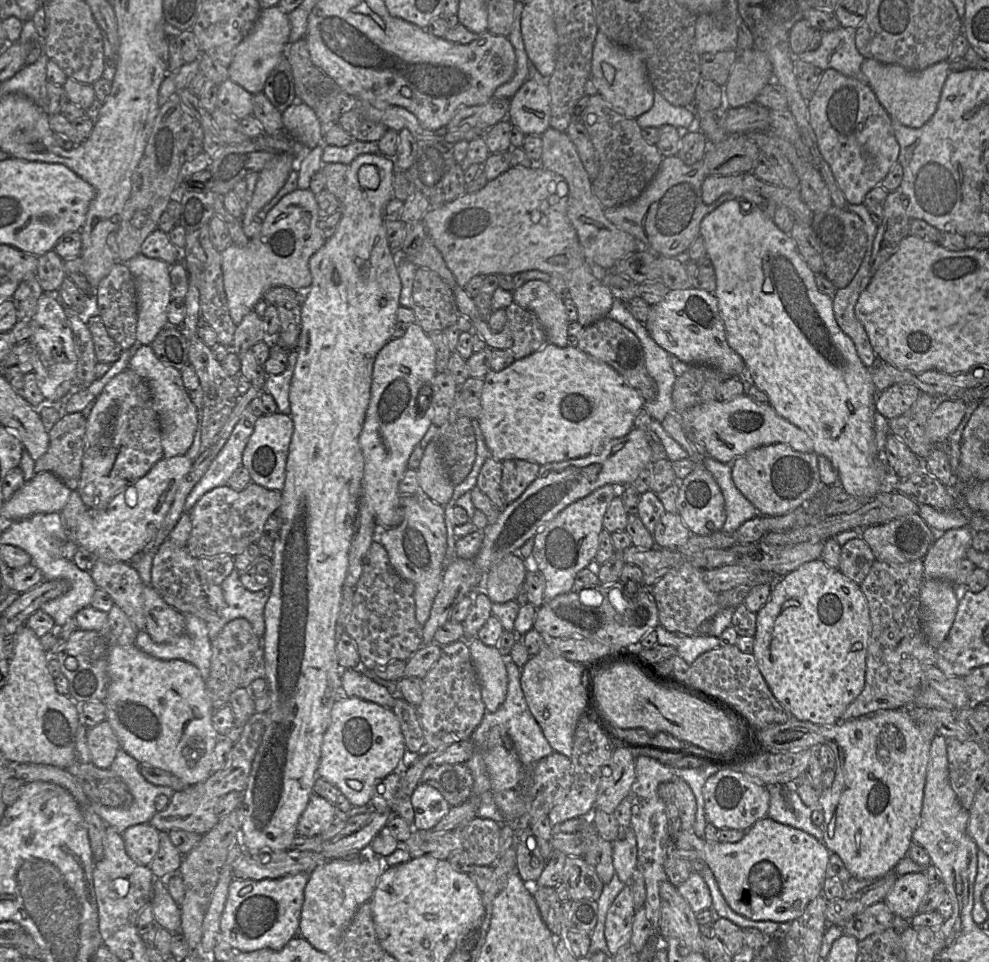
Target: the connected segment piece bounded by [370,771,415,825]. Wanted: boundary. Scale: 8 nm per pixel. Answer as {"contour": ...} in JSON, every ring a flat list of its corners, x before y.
{"contour":[[395,771,384,778,375,787,375,795,371,799,370,806,378,813,391,812,401,816,413,825,415,811,411,803,411,797,401,791,401,773]]}

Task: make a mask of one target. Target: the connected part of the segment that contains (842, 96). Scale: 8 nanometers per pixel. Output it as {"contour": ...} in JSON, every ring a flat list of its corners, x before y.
{"contour":[[834,69,823,72,814,95,808,101,808,113,820,152,830,166,846,200,850,204,862,204,866,194,880,185,894,164,898,162,900,147,894,134,890,115,879,104,870,86,863,85,856,79]]}

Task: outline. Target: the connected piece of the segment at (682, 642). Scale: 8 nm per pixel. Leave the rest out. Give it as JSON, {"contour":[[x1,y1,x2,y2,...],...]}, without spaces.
{"contour":[[660,624,656,626,657,643,674,647,677,654,689,665,701,654,720,646,718,637,711,635,684,636,668,632]]}

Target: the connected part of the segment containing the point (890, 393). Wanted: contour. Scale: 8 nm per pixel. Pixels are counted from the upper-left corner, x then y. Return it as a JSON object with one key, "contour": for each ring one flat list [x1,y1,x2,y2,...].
{"contour":[[894,384,878,394,875,409,888,420,904,414,916,401,920,390,912,384]]}

